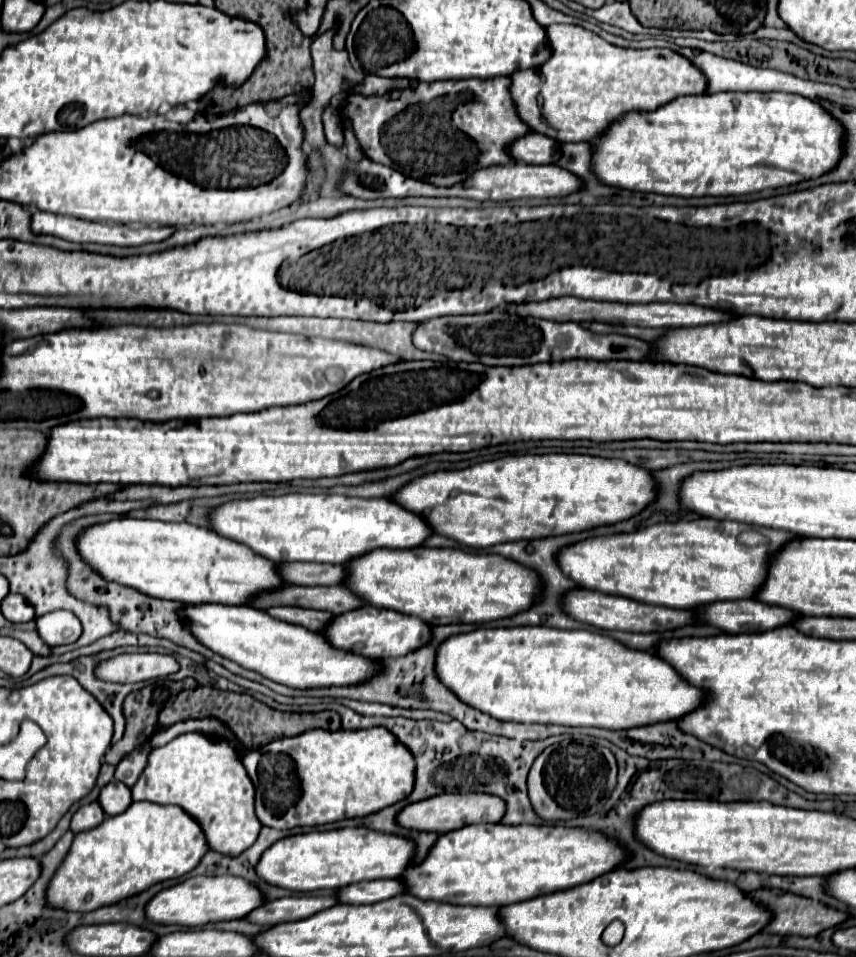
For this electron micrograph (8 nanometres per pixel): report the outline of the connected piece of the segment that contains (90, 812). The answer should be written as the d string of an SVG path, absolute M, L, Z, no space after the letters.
M94 801L94 803L88 803L88 805L80 807L80 809L74 813L70 829L72 829L74 833L80 833L80 831L88 831L88 829L98 827L102 821L104 821L104 811L102 811L100 803Z

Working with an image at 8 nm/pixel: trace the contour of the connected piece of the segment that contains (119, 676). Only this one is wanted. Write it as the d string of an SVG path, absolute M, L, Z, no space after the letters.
M124 653L96 665L96 677L100 681L138 683L146 679L166 677L178 671L178 663L172 655L160 653Z

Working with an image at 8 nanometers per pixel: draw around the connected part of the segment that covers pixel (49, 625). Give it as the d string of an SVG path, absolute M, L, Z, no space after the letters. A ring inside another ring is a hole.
M52 611L36 619L36 629L40 639L54 647L64 643L74 643L80 637L82 625L78 617L70 611Z

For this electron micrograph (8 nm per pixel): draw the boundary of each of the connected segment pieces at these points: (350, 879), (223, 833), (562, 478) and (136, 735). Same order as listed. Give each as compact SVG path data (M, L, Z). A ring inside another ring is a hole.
M346 827L334 831L312 831L284 837L262 853L256 875L274 887L290 891L336 889L372 879L396 879L404 873L414 855L414 843L398 837L376 833L366 827Z
M184 733L172 739L170 743L166 743L164 747L154 749L148 757L148 765L144 773L140 775L138 783L132 787L134 801L152 801L158 805L182 807L186 813L198 819L200 827L206 833L210 849L224 855L238 855L256 841L262 825L254 813L254 795L256 795L254 785L240 761L238 751L226 739L216 739L202 733Z
M550 453L550 455L506 455L504 459L476 463L466 469L426 473L400 487L390 497L390 501L420 515L434 533L448 539L452 537L462 545L482 549L482 547L492 547L496 543L576 533L600 525L618 523L642 511L650 501L654 501L654 497L656 497L656 487L648 469L630 465L620 459Z
M158 681L140 691L134 691L124 701L126 715L126 733L124 737L112 745L106 753L106 763L118 765L132 749L140 747L148 741L158 729L158 713L160 705L172 695L172 683L176 681Z

